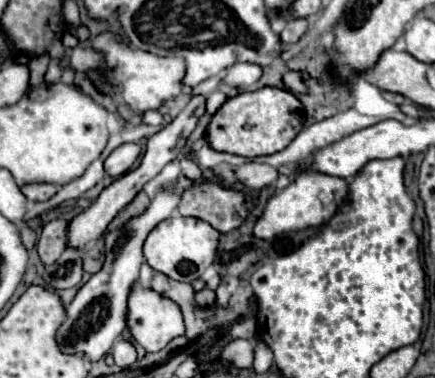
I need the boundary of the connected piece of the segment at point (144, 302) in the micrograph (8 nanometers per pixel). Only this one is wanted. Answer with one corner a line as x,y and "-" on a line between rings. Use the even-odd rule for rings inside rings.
139,283
131,287
129,299
127,299
127,329
131,333
131,339
137,341
147,353
157,353
165,349
175,337
185,335
181,307
171,299
153,291
151,287
141,287

